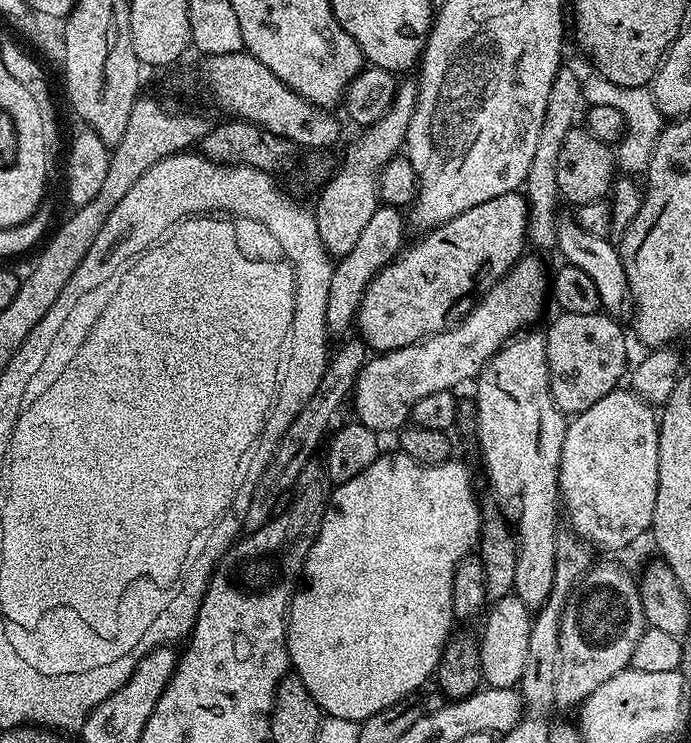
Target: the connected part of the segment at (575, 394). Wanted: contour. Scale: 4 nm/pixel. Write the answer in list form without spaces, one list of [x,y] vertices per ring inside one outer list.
[[[603,311],[594,314],[557,315],[557,320],[546,328],[546,358],[548,359],[548,385],[557,408],[565,414],[575,414],[590,410],[594,402],[606,398],[606,394],[621,387],[620,379],[625,379],[629,371],[628,344],[624,341],[624,332],[620,329],[621,321],[605,314]]]

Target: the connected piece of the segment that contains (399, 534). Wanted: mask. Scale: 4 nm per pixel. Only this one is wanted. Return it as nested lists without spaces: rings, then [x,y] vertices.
[[[399,450],[393,452],[385,451],[381,456],[374,461],[370,466],[366,466],[366,470],[362,470],[362,474],[358,474],[358,478],[350,478],[350,482],[345,484],[335,485],[332,489],[332,499],[324,512],[324,521],[318,530],[318,538],[314,542],[314,546],[310,546],[310,554],[304,563],[302,573],[302,587],[297,591],[292,598],[292,607],[290,609],[290,623],[288,626],[288,659],[291,667],[294,669],[294,674],[306,686],[306,690],[310,690],[310,694],[314,698],[314,702],[318,702],[321,713],[324,716],[333,716],[334,718],[350,718],[351,720],[359,720],[361,722],[368,720],[374,714],[378,714],[382,710],[386,710],[392,704],[399,704],[407,701],[411,692],[416,692],[423,686],[427,680],[433,679],[436,667],[440,665],[440,655],[444,653],[444,644],[449,636],[453,635],[454,617],[452,615],[452,595],[454,594],[454,570],[456,564],[464,556],[469,555],[473,551],[474,545],[480,538],[480,526],[482,523],[482,511],[480,512],[480,504],[476,501],[476,492],[472,489],[472,476],[468,473],[468,468],[464,464],[459,464],[459,459],[453,458],[445,462],[445,464],[419,464],[414,462],[414,458],[410,458]]]

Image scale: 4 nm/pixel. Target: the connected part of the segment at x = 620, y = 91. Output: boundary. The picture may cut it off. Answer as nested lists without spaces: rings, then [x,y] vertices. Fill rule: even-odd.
[[[592,74],[589,80],[587,77],[583,81],[582,87],[584,99],[588,104],[614,106],[614,110],[618,110],[618,114],[622,114],[624,136],[614,148],[617,169],[624,174],[647,173],[650,158],[654,154],[654,146],[658,142],[660,131],[664,129],[666,123],[666,117],[658,110],[651,91],[647,87],[627,88],[626,86],[618,86],[599,74]]]

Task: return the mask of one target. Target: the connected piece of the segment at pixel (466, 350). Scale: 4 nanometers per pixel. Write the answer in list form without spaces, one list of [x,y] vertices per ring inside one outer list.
[[[525,254],[512,265],[512,269],[493,284],[487,292],[479,297],[480,301],[472,308],[472,313],[461,324],[453,323],[447,330],[432,333],[410,346],[396,348],[393,352],[381,352],[373,355],[358,374],[355,389],[350,397],[350,404],[356,407],[355,419],[365,424],[377,434],[395,433],[409,423],[412,407],[418,398],[426,398],[426,394],[434,394],[438,390],[456,390],[459,384],[475,381],[484,368],[484,363],[508,343],[513,336],[531,329],[532,324],[544,312],[544,299],[550,296],[550,272],[544,269],[540,260],[531,254]]]

